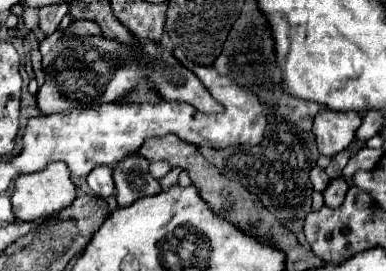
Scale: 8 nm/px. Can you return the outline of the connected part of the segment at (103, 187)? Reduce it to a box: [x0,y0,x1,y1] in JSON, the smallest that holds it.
[87,166,115,198]

